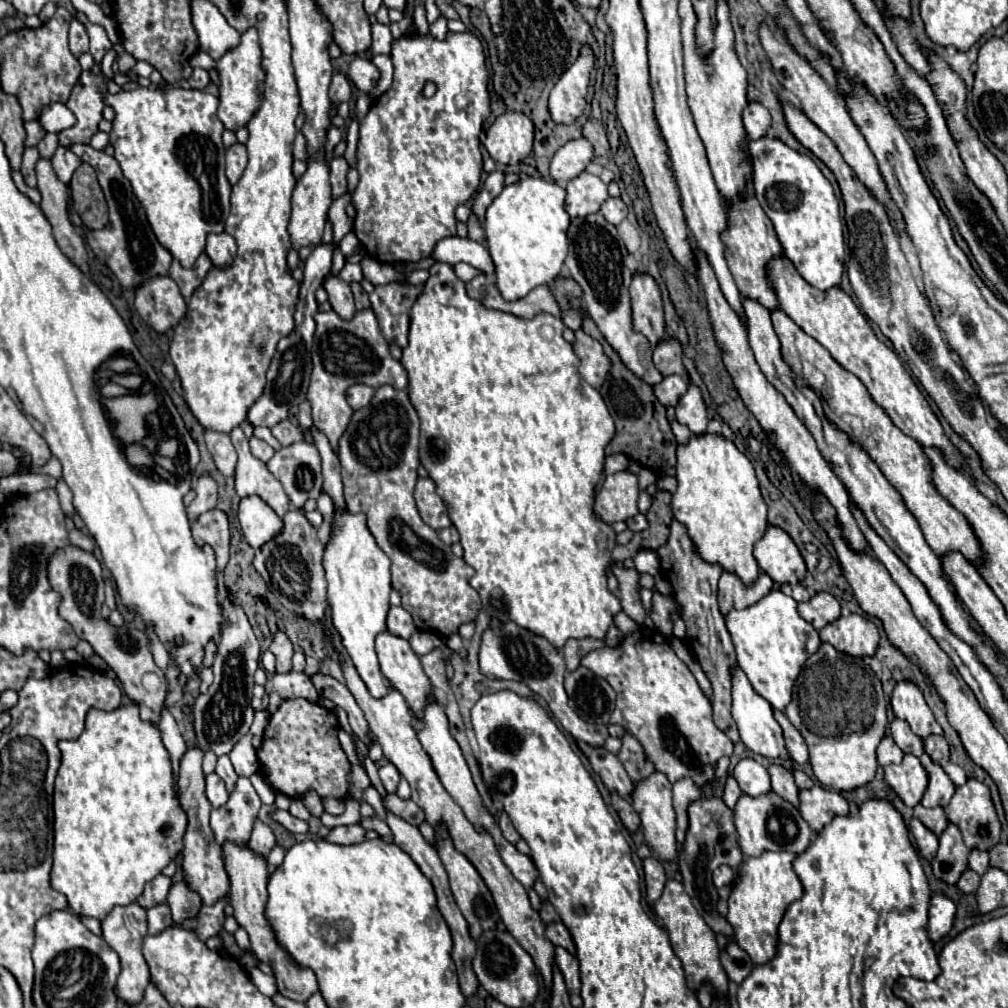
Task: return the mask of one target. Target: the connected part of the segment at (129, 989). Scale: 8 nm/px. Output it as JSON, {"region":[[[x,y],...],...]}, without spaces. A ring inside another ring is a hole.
{"region":[[[129,904],[129,906],[115,906],[103,920],[101,920],[101,936],[103,940],[119,954],[121,960],[121,974],[117,978],[117,996],[121,1002],[135,1004],[141,1002],[145,988],[151,980],[149,976],[149,966],[141,954],[143,938],[147,934],[147,914],[139,904]]]}

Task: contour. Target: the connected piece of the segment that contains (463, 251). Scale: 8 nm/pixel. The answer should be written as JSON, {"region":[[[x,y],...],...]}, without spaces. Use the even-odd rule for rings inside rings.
{"region":[[[451,236],[451,238],[443,238],[437,242],[435,250],[431,252],[431,258],[435,262],[445,262],[455,266],[457,262],[467,262],[473,268],[481,270],[483,274],[495,274],[495,266],[493,260],[489,256],[489,250],[469,238],[459,238],[459,236]]]}

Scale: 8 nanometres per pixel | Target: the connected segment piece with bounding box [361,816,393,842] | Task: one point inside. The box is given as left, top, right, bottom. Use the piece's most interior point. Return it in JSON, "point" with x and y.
{"point":[375,823]}

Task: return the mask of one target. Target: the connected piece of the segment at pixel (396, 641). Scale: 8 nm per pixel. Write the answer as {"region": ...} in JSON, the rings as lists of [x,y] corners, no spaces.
{"region":[[[383,632],[383,634],[377,636],[375,648],[377,648],[381,672],[383,672],[383,676],[387,678],[387,682],[389,682],[399,694],[403,694],[403,698],[407,700],[411,712],[413,712],[417,718],[423,718],[423,710],[429,706],[433,686],[431,686],[427,674],[423,672],[421,662],[419,662],[419,658],[415,656],[415,652],[411,650],[409,642],[403,640],[403,638],[397,638],[397,636],[389,634],[389,632]]]}

